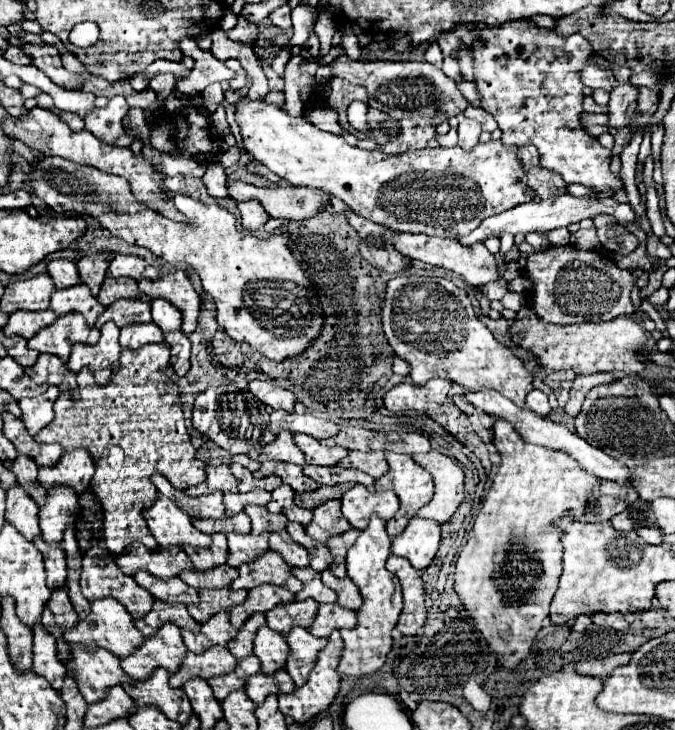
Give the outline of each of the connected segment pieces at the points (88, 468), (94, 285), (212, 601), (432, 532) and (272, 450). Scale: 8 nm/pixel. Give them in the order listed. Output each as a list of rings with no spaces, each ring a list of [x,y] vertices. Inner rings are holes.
[[[77,449],[77,451],[65,453],[61,461],[53,467],[39,467],[37,479],[45,489],[57,487],[57,483],[65,483],[67,487],[73,487],[77,495],[81,495],[87,491],[93,471],[95,471],[95,465],[91,455],[83,449]]]
[[[91,253],[77,261],[81,281],[91,289],[93,297],[97,297],[97,293],[101,289],[101,283],[107,275],[107,267],[109,267],[111,259],[113,259],[111,253]]]
[[[201,589],[199,591],[201,601],[197,605],[189,605],[189,615],[197,623],[207,623],[217,611],[229,611],[229,607],[235,607],[237,603],[243,603],[247,599],[247,591],[233,591],[233,589]]]
[[[415,517],[409,521],[405,531],[397,539],[393,539],[391,551],[397,557],[409,559],[409,563],[421,571],[433,561],[439,541],[441,541],[439,525],[431,523],[429,519]]]
[[[281,431],[273,443],[261,449],[259,461],[285,461],[295,465],[305,465],[305,455],[293,443],[293,435],[289,431]]]

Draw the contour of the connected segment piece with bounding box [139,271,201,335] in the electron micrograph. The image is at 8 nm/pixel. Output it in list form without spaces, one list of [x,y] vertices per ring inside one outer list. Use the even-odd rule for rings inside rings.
[[[183,271],[169,273],[157,281],[143,279],[139,283],[139,291],[151,299],[165,299],[173,307],[177,307],[183,315],[183,325],[181,331],[185,335],[193,333],[197,327],[197,317],[199,317],[199,295],[195,293],[191,281]]]

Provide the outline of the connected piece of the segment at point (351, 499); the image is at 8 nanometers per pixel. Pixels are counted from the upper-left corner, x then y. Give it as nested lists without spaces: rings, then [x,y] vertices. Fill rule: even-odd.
[[[355,485],[349,489],[343,499],[343,515],[351,523],[351,527],[363,531],[369,525],[371,515],[379,515],[383,521],[389,521],[393,513],[397,513],[399,499],[393,491],[371,493],[363,485]]]

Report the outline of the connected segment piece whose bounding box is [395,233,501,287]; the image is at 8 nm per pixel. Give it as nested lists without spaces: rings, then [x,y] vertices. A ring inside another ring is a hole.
[[[395,233],[395,249],[399,253],[403,253],[405,257],[423,261],[427,265],[433,267],[443,267],[449,269],[453,273],[457,273],[459,277],[463,277],[469,285],[473,287],[483,287],[487,283],[493,283],[497,279],[501,279],[499,273],[499,263],[497,259],[487,251],[487,247],[483,243],[473,243],[473,247],[465,247],[455,239],[441,239],[441,237],[429,237],[429,235],[411,235],[411,233]]]

